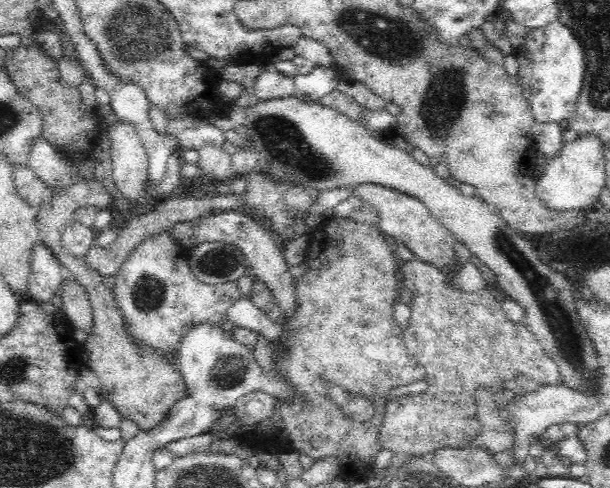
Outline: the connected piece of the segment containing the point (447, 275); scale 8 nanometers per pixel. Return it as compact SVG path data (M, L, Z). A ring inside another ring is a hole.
M455 243L456 263L452 267L436 267L428 262L412 260L401 268L404 272L404 289L412 292L413 300L410 325L403 330L402 337L407 353L412 355L425 369L428 380L426 391L421 394L408 394L391 401L385 407L382 423L378 425L378 444L380 450L386 449L392 455L406 453L410 455L432 454L440 447L458 448L469 445L482 431L481 421L477 418L475 391L478 387L487 387L497 396L496 405L502 403L500 393L502 381L514 379L516 375L532 377L538 383L560 384L560 374L554 361L540 348L538 340L522 323L510 321L503 310L502 303L488 290L468 293L451 283L471 259L470 251L462 244Z

